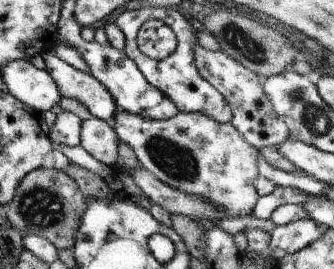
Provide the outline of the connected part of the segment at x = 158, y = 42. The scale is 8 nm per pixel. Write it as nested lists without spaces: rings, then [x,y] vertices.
[[[150,19],[141,27],[138,45],[145,55],[161,61],[174,52],[177,40],[165,22]]]

